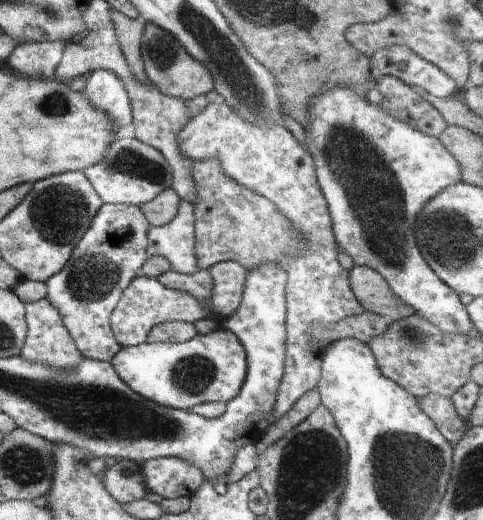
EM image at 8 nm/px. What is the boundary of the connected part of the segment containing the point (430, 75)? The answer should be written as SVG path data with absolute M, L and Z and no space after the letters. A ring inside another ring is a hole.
M400 45L376 51L370 62L371 75L375 82L390 75L419 92L430 93L438 98L458 97L461 91L445 72Z

